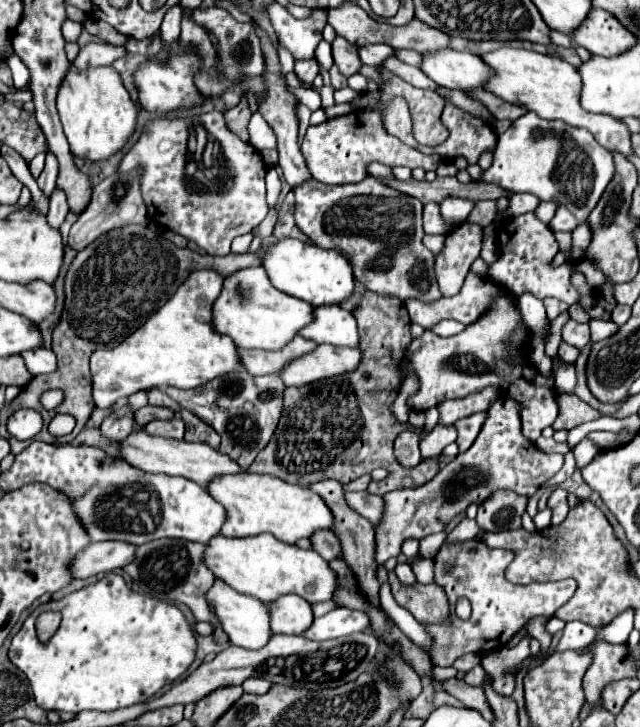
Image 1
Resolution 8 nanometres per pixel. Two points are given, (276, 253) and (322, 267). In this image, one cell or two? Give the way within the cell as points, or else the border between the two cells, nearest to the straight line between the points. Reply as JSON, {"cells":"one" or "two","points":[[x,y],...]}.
{"cells":"one","points":[[297,270]]}

